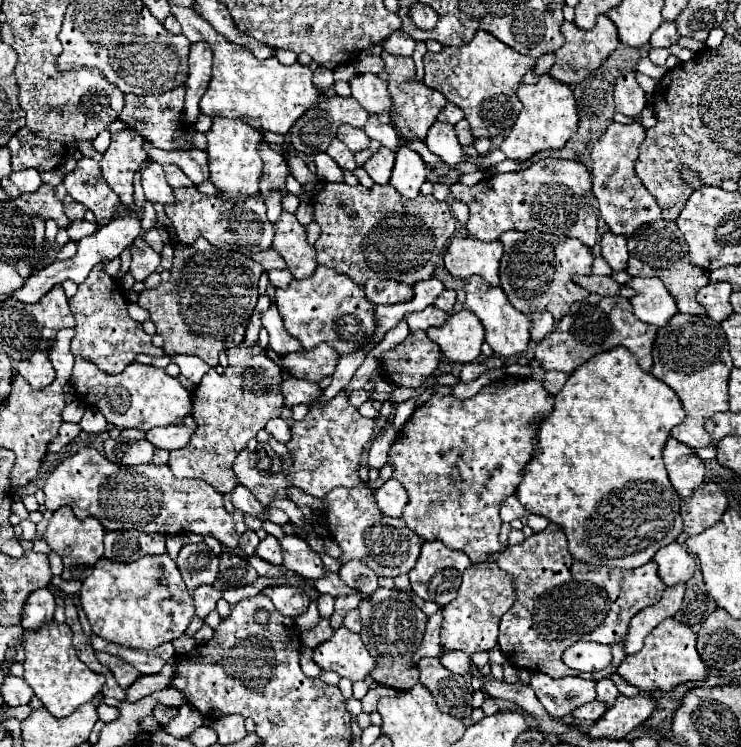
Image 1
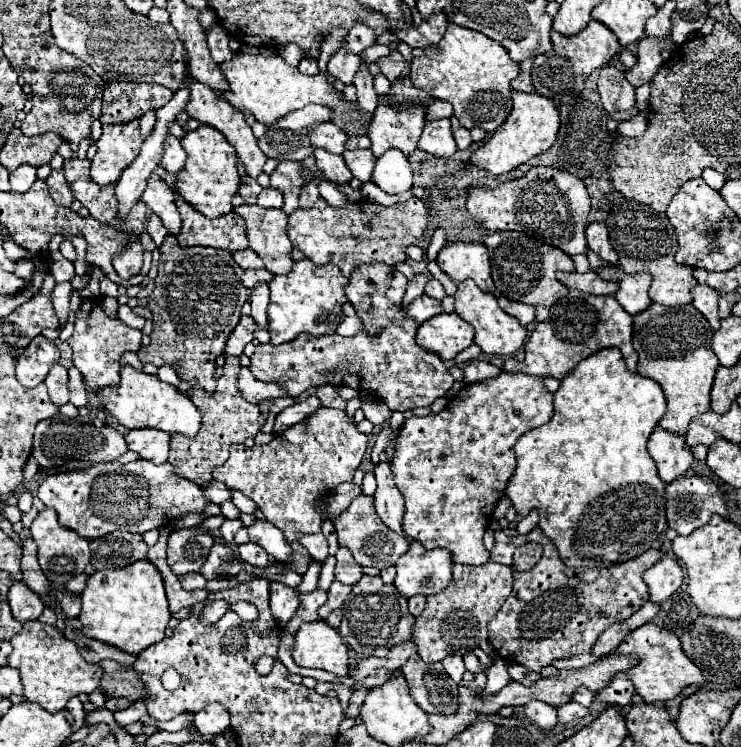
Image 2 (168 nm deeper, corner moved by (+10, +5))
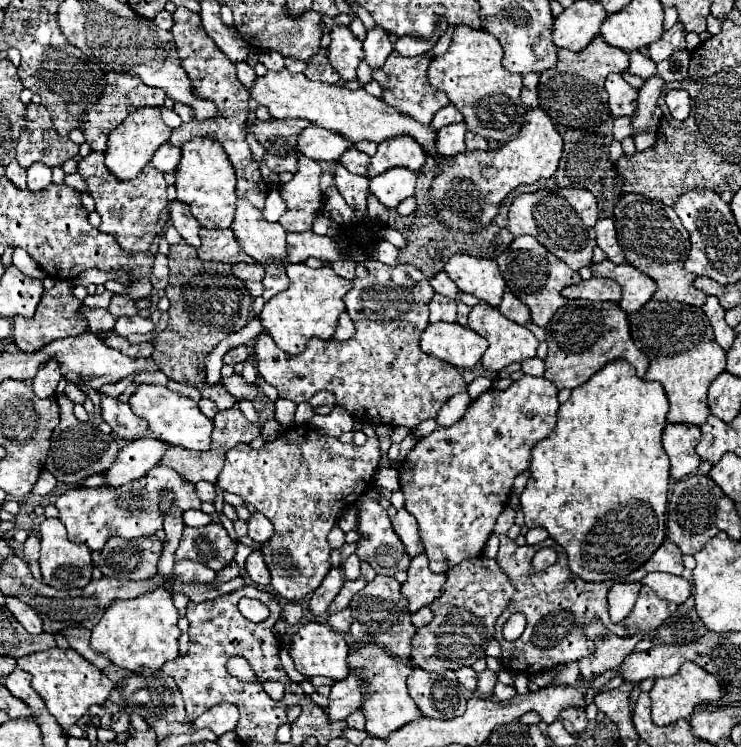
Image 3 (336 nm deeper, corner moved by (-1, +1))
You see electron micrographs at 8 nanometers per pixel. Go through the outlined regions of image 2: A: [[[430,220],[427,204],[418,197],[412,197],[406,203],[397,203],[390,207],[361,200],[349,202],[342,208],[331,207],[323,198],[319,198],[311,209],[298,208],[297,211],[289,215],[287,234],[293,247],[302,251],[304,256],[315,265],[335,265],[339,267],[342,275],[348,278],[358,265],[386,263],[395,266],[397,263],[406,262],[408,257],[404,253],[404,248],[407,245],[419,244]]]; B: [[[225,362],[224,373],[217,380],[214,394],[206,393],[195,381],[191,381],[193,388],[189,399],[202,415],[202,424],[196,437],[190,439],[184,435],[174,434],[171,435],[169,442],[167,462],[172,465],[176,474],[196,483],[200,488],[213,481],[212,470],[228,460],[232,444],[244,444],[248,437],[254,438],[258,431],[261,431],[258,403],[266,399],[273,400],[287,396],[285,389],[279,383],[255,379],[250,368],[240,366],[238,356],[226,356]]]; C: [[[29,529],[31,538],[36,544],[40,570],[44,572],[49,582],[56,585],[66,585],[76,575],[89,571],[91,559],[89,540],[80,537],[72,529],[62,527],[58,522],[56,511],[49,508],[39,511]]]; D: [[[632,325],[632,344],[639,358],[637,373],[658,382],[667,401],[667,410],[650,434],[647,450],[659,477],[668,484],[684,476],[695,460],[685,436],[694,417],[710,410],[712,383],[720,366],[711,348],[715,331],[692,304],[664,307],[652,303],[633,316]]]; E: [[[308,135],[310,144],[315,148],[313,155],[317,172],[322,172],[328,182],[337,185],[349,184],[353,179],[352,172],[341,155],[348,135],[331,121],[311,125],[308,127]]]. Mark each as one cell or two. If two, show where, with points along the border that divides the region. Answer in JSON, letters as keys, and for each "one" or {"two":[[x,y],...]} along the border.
{"A":"one","B":{"two":[[241,367],[237,372],[236,388],[243,398],[257,404]]},"C":"one","D":{"two":[[658,426],[669,432],[684,436]]},"E":{"two":[[315,149],[323,148],[328,152],[340,154]]}}

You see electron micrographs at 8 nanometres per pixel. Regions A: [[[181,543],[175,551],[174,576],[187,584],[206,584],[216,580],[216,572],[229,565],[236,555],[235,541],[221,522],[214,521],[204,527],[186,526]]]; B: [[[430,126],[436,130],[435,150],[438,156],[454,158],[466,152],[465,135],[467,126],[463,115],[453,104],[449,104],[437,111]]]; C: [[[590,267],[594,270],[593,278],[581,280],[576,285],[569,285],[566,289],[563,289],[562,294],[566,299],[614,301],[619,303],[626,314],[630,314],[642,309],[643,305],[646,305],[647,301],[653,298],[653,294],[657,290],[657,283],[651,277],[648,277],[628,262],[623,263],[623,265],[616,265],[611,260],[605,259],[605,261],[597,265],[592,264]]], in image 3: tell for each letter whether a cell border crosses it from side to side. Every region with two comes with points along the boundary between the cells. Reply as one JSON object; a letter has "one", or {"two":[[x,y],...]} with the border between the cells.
{"A":{"two":[[176,562],[185,559],[193,560],[216,571]]},"B":{"two":[[463,122],[445,124],[436,130]]},"C":{"two":[[593,276],[614,280],[621,289],[619,302]]}}

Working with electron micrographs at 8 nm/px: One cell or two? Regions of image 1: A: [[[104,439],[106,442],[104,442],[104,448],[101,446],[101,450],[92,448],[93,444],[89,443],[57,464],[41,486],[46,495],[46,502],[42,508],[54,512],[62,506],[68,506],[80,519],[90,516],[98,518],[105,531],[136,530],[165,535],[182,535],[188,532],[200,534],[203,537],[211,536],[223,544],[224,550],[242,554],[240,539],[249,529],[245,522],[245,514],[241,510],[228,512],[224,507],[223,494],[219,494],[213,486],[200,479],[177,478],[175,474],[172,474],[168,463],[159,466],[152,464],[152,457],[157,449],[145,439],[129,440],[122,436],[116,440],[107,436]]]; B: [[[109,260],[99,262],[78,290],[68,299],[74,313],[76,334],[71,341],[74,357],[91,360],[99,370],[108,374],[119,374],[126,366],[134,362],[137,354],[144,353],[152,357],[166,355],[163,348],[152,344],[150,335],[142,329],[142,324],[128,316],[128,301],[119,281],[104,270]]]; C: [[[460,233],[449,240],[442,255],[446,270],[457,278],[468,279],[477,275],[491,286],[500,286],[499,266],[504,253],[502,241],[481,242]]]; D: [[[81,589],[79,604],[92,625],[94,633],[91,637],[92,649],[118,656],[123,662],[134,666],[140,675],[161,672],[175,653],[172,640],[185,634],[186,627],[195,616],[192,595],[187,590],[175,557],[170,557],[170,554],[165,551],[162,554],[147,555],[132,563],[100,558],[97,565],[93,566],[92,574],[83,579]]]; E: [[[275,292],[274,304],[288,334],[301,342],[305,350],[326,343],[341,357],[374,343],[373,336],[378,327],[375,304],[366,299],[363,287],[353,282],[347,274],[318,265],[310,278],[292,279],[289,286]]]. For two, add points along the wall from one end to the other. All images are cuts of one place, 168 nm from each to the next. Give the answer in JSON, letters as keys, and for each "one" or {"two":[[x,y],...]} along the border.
{"A":{"two":[[101,449],[101,452],[115,463],[126,465],[151,463]]},"B":"one","C":"one","D":{"two":[[94,635],[122,646],[146,650],[152,649],[165,641],[171,642]]},"E":"one"}

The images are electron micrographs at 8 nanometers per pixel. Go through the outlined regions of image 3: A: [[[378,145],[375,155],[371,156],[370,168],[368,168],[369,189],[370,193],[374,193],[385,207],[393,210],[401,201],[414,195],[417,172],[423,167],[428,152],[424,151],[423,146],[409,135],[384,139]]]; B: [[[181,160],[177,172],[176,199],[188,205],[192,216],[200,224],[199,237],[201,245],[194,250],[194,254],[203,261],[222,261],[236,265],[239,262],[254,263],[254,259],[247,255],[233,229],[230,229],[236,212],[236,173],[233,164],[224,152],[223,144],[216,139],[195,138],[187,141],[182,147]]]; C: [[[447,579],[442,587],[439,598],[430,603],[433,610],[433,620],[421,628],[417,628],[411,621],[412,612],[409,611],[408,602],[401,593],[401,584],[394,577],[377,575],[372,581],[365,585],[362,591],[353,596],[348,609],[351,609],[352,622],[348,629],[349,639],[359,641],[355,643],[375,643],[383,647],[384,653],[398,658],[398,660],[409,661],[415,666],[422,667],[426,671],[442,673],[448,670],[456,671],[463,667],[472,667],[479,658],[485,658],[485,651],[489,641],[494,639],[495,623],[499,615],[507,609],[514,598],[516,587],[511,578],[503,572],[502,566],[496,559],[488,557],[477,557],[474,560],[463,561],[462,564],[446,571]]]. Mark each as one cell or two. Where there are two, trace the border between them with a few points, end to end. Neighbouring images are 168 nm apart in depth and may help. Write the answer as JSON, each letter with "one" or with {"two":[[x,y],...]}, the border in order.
{"A":{"two":[[416,172],[405,166],[393,166],[369,177]]},"B":{"two":[[200,226],[202,225],[207,228],[229,228]]},"C":{"two":[[417,628],[410,639],[409,660]]}}

